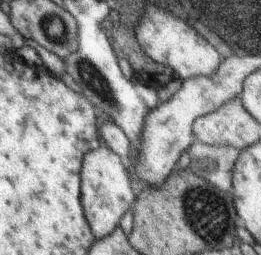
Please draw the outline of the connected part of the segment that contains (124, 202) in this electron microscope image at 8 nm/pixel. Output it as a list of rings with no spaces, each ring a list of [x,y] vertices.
[[[100,146],[84,154],[82,166],[82,206],[92,228],[94,238],[102,239],[112,234],[122,220],[122,214],[134,205],[138,193],[133,186],[127,170],[126,161],[107,146]]]

